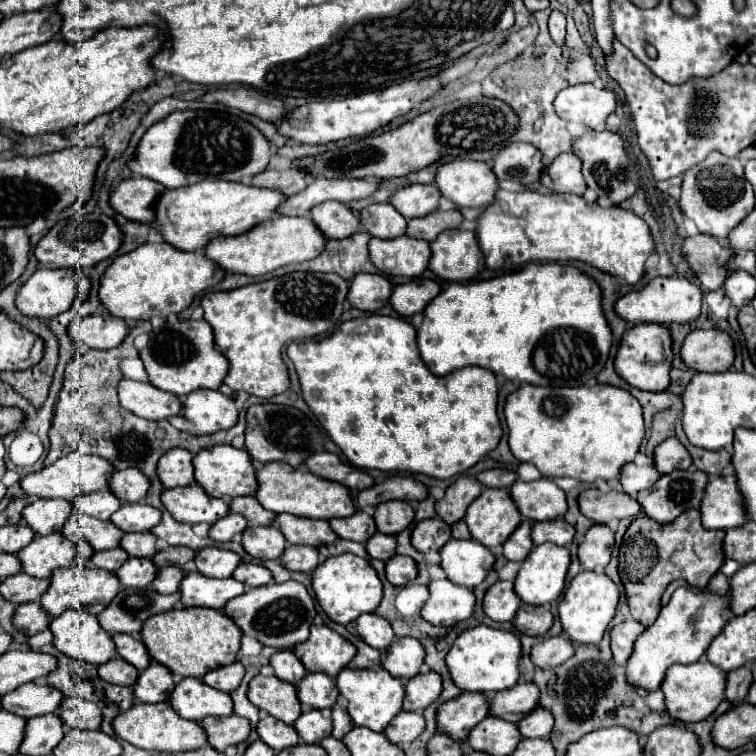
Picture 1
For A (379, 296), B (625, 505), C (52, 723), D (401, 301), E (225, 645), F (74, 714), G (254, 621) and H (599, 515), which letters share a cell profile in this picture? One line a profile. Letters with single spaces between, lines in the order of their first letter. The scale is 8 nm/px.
A
B H
C
D
E
F
G

